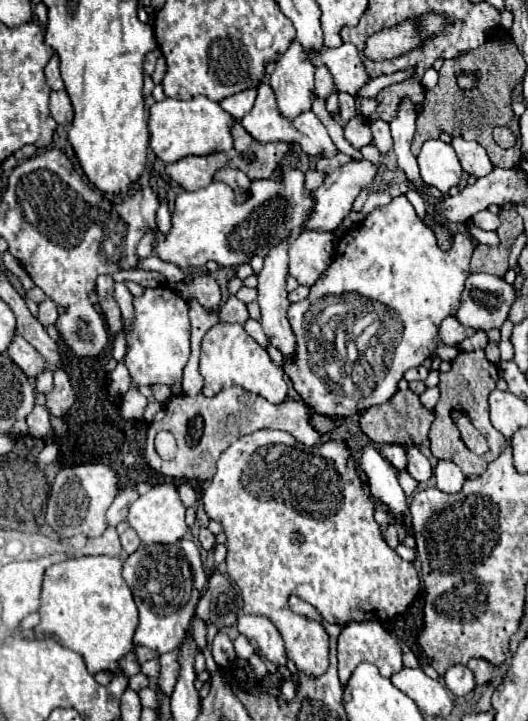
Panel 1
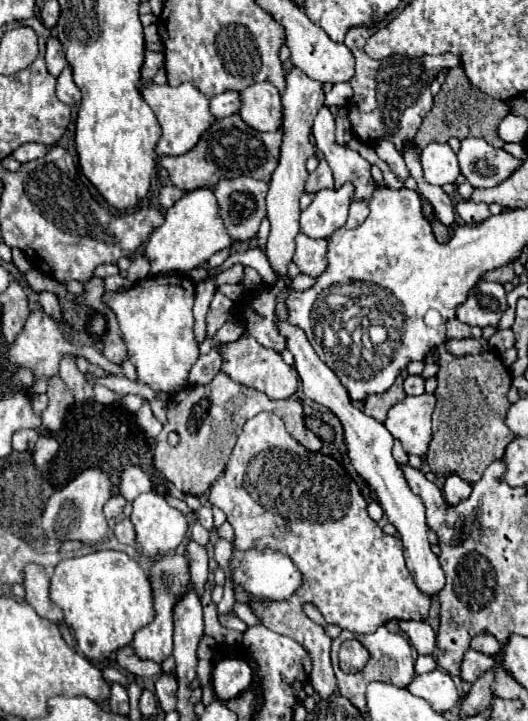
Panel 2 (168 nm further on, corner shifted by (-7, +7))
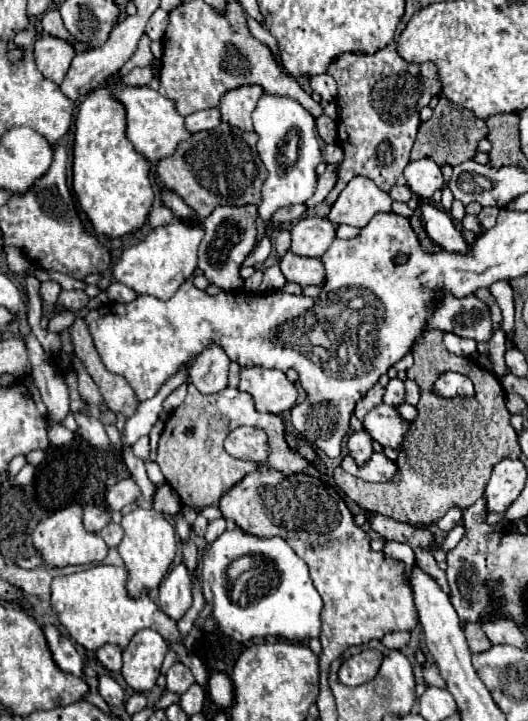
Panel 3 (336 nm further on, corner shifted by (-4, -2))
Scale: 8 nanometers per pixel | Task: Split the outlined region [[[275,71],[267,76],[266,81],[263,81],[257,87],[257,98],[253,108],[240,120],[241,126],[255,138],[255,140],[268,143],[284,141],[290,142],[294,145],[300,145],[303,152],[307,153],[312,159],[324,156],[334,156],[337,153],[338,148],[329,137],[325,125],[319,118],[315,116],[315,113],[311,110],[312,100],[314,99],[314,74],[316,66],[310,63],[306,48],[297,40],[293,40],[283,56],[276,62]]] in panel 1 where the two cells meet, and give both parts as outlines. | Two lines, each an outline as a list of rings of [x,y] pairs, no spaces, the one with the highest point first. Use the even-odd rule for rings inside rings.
[[[297,40],[291,42],[276,65],[266,81],[274,91],[278,112],[285,119],[296,119],[311,109],[316,66],[310,63],[306,48]]]
[[[263,81],[259,84],[257,93],[253,108],[242,120],[240,120],[241,126],[243,126],[255,140],[262,143],[284,141],[294,145],[300,145],[303,152],[307,153],[312,159],[319,157],[320,155],[336,155],[338,148],[336,148],[329,137],[325,125],[319,121],[319,118],[315,116],[315,113],[313,113],[311,109],[309,111],[301,112],[301,115],[297,116],[296,119],[288,120],[278,112],[277,99],[273,89],[267,81]]]

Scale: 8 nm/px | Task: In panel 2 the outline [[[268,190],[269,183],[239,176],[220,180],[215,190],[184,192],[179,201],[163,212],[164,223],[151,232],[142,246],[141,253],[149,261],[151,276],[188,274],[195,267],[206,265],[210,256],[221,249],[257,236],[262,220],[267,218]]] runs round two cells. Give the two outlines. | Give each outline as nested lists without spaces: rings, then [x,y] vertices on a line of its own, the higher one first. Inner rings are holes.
[[[247,176],[225,178],[217,182],[214,193],[218,200],[219,216],[233,243],[250,241],[252,237],[257,236],[262,220],[267,218],[268,190],[269,183]]]
[[[212,189],[184,192],[179,201],[163,212],[163,217],[164,223],[151,232],[141,249],[149,261],[151,276],[188,274],[195,267],[206,265],[214,253],[233,245],[220,219],[218,200]]]

